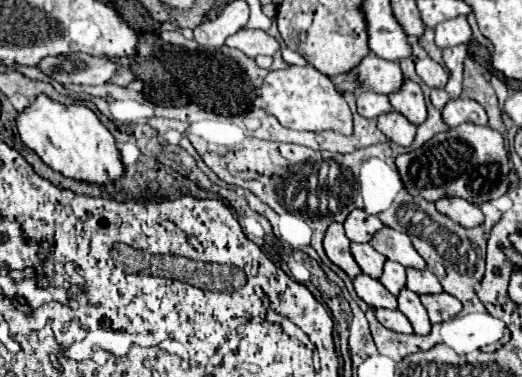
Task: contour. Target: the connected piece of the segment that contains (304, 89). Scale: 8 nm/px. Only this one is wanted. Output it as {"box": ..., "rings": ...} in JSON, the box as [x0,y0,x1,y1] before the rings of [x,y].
{"box":[260,66,352,136],"rings":[[[288,66],[286,70],[270,72],[260,88],[260,98],[266,102],[266,112],[276,116],[286,128],[312,132],[334,130],[344,136],[352,134],[352,112],[346,100],[334,90],[330,78],[318,72],[314,66]]]}

